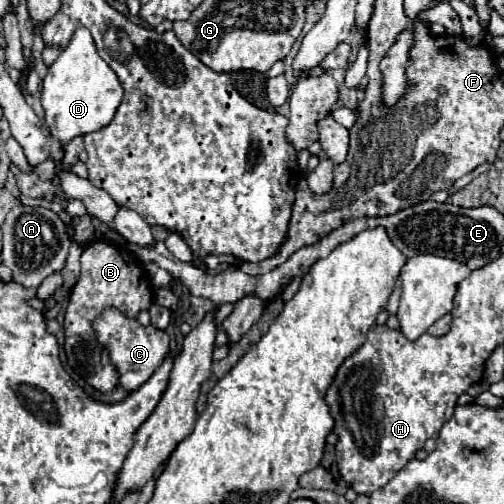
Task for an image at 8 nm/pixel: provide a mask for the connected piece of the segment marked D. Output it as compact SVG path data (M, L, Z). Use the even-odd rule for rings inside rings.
M84 26L76 28L68 46L48 68L48 74L42 82L40 96L50 134L56 136L62 144L68 144L76 136L100 130L114 118L122 94L124 90L120 86L120 80L114 70L100 58L90 30Z

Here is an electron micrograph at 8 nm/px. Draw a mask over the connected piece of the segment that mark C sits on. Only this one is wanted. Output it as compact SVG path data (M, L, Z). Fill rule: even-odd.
M116 308L102 310L96 316L92 328L96 332L98 342L108 350L110 362L120 374L118 384L126 392L134 392L136 388L140 388L154 374L154 370L162 364L162 360L166 358L166 354L170 350L170 338L168 338L168 334L164 330L158 330L152 324L150 326L142 326L138 320L124 316Z

